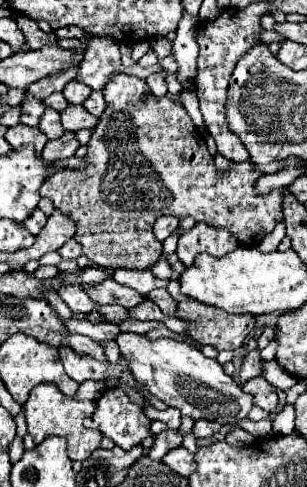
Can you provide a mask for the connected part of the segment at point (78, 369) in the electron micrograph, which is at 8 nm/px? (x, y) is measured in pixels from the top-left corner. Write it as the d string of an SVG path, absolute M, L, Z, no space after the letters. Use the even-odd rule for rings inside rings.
M60 345L58 353L60 353L60 361L62 361L66 373L78 383L86 381L86 379L106 379L106 377L120 379L122 371L128 369L128 361L122 355L120 355L118 363L104 363L90 355L80 355L74 349L68 349L66 345Z

